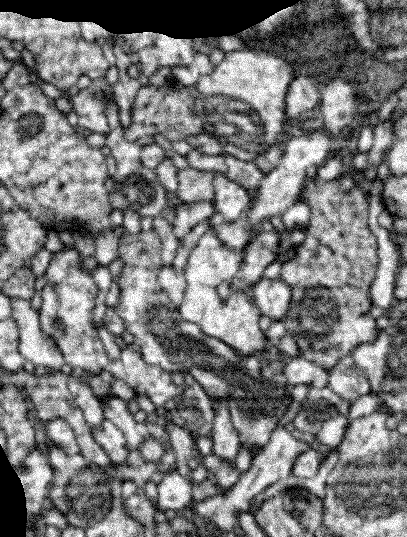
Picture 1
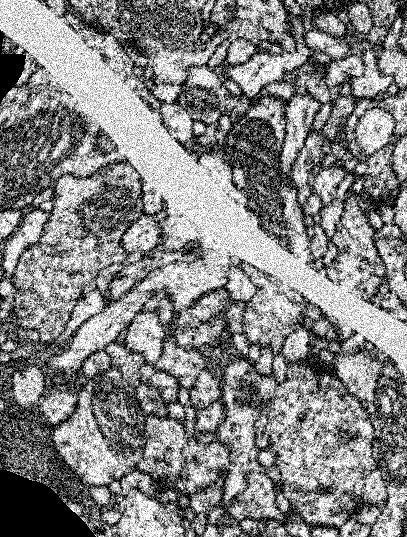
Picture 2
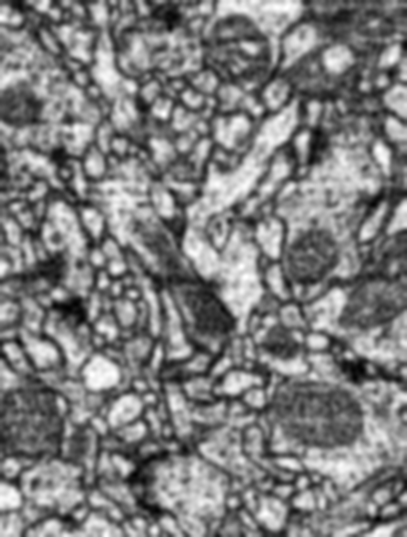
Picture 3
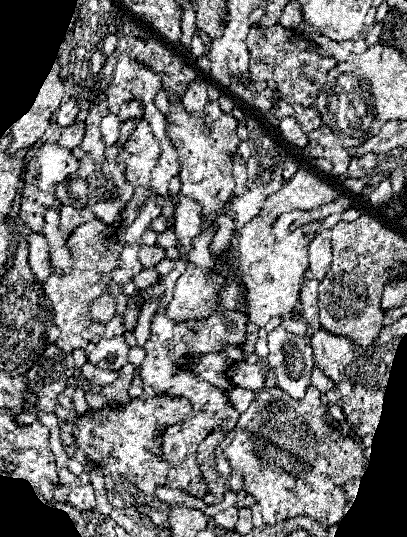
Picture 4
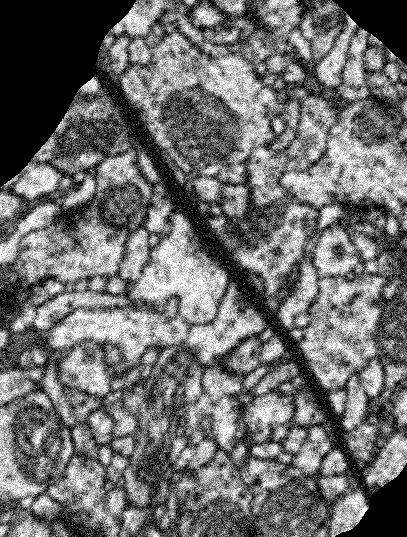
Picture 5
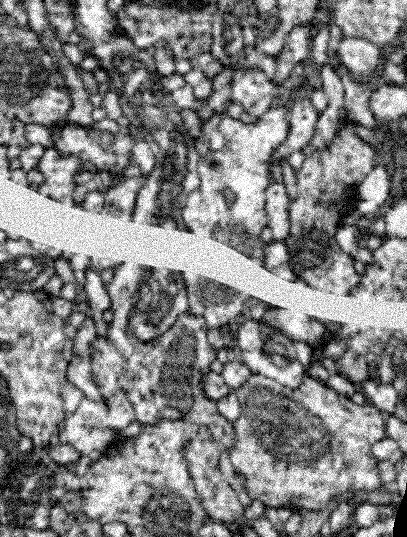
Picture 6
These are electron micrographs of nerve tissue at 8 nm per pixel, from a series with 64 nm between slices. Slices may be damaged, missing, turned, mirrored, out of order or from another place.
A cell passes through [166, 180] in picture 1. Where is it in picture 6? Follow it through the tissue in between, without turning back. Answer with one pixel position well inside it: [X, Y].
[173, 82]

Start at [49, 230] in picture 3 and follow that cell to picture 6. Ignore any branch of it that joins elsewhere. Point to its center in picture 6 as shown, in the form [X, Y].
[56, 195]

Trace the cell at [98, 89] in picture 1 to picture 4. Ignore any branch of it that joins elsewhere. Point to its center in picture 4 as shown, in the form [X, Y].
[211, 11]

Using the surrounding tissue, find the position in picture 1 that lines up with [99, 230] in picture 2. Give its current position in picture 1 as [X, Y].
[318, 299]

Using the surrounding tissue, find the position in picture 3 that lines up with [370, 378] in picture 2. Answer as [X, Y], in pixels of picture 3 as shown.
[10, 164]

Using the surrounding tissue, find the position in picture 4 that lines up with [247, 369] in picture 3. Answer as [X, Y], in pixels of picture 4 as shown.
[250, 360]

